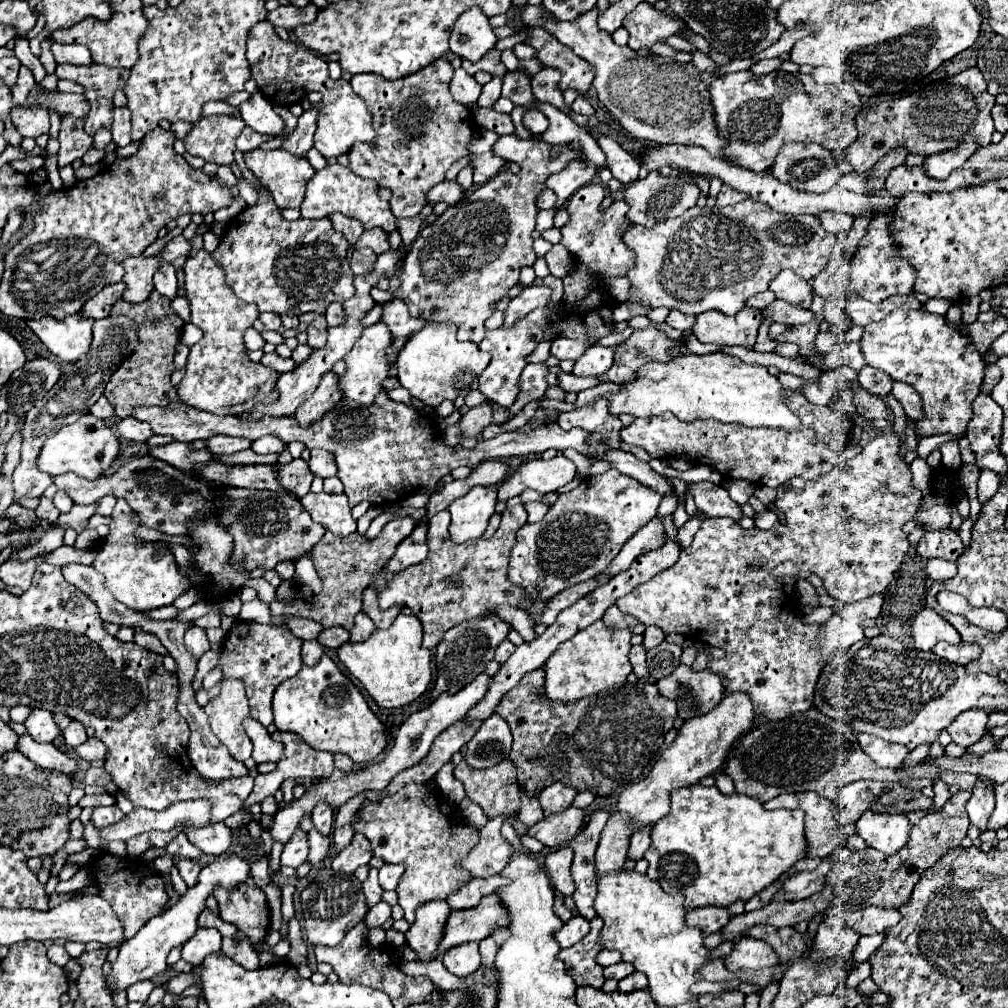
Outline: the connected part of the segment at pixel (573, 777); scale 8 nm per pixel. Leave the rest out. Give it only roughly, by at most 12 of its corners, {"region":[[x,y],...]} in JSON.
{"region":[[541,668],[495,709],[529,794],[609,796],[649,774],[677,704],[653,682],[545,698]]}

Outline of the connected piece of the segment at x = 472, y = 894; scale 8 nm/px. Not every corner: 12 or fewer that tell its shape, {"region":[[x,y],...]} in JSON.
{"region":[[473,878],[449,894],[451,908],[473,908],[507,880]]}

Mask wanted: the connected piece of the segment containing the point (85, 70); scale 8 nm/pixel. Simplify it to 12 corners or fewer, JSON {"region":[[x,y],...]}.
{"region":[[59,64],[57,78],[85,86],[91,136],[111,130],[113,94],[127,84],[127,68]]}

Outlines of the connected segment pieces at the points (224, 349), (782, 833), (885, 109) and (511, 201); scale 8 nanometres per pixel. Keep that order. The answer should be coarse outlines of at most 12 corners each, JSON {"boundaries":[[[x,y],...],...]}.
{"boundaries":[[[205,250],[185,262],[203,338],[179,400],[219,416],[273,400],[279,374],[251,362],[257,306]],[[671,790],[647,876],[687,908],[749,900],[805,856],[801,810]],[[977,66],[861,110],[847,162],[991,144]],[[499,136],[499,173],[421,228],[395,292],[411,316],[479,344],[539,258],[549,160]]]}

